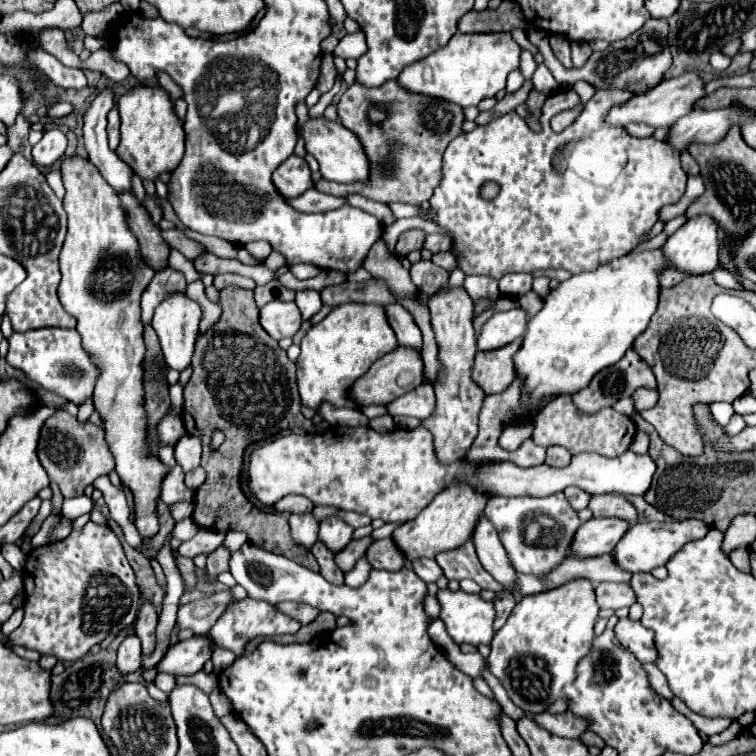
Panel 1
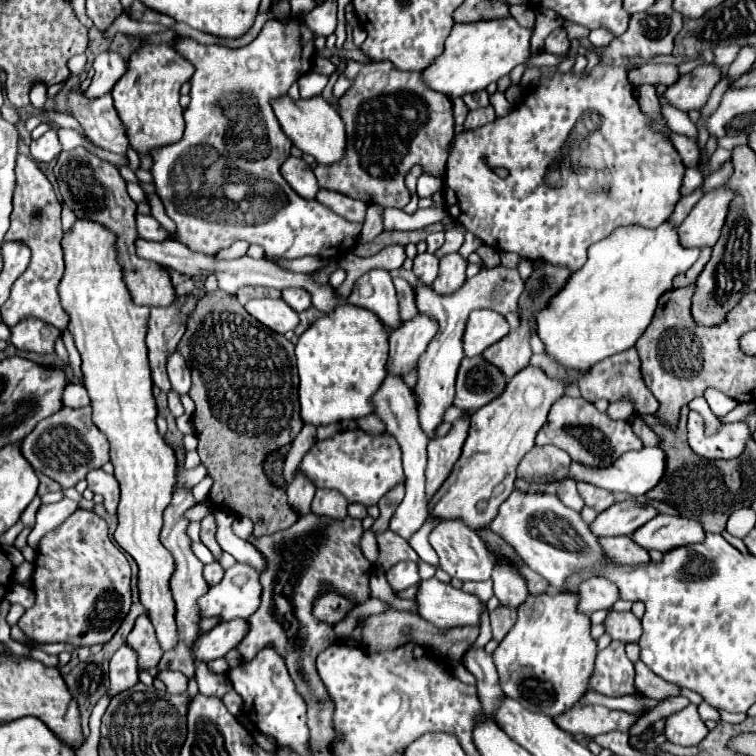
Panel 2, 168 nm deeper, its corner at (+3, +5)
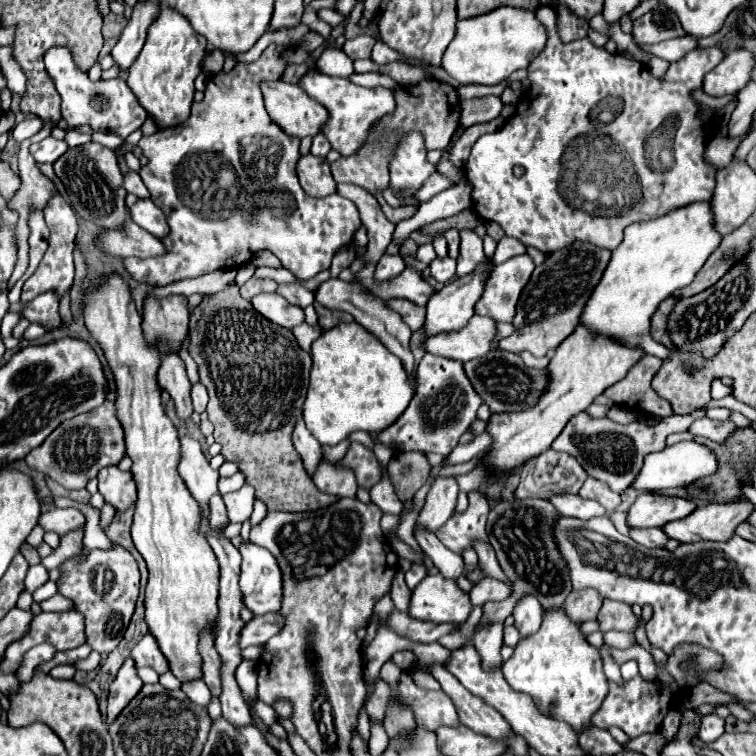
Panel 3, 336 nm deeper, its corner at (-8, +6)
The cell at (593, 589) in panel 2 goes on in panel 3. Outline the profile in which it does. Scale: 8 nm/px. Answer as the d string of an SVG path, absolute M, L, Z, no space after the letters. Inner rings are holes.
M586 588L586 590L574 590L568 596L568 600L562 604L562 608L570 616L572 622L582 624L586 620L596 620L602 602L604 598L596 590Z

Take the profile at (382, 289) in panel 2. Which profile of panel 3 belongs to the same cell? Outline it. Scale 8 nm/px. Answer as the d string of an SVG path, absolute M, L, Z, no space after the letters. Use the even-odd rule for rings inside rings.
M382 256L380 262L376 264L376 270L374 270L374 280L376 284L382 284L390 278L396 278L402 270L404 270L404 262L400 256Z

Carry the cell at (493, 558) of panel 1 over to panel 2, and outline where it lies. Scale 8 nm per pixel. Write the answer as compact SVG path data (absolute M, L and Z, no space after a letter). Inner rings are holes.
M495 559L495 567L493 567L493 591L495 597L499 599L501 605L509 607L509 609L517 609L525 599L527 599L527 587L523 577L515 571L515 567L505 561L505 559Z

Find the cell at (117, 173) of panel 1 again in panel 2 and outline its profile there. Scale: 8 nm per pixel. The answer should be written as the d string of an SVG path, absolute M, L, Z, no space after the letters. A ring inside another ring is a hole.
M103 51L95 57L93 69L95 69L93 83L85 93L87 93L87 97L101 97L113 89L117 79L121 79L121 75L127 71L127 65L125 65L125 59L121 53Z

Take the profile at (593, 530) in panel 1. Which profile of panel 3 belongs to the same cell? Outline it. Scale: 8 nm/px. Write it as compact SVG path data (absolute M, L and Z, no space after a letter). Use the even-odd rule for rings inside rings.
M642 492L626 512L626 524L630 528L660 528L666 522L688 516L694 508L694 502L684 498Z

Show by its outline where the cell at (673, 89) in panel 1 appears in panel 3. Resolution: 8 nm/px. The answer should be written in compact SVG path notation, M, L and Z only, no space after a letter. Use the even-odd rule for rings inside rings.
M748 50L730 52L712 72L704 76L702 90L708 96L728 96L740 92L752 78L750 70L754 66L752 54Z

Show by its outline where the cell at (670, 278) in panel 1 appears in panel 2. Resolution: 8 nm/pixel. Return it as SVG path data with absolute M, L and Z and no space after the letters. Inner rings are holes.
M701 249L701 257L697 259L697 263L695 263L687 273L677 275L675 281L673 281L673 287L679 289L679 287L689 287L689 285L693 285L693 283L697 281L697 277L699 277L701 269L703 269L705 263L709 261L709 257L711 257L711 249Z

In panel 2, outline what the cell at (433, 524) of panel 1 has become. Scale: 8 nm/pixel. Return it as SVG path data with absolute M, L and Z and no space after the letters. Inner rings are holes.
M527 365L509 381L501 397L471 413L469 437L463 445L463 453L447 481L429 501L429 513L439 519L463 519L465 525L471 529L481 529L489 525L489 521L493 521L493 517L497 515L501 503L513 491L515 469L519 461L535 447L535 437L539 429L545 425L551 405L565 395L567 383L575 385L577 375L567 379L553 379L547 377L541 367ZM529 385L537 385L543 389L545 399L537 409L529 409L525 405L523 393Z

